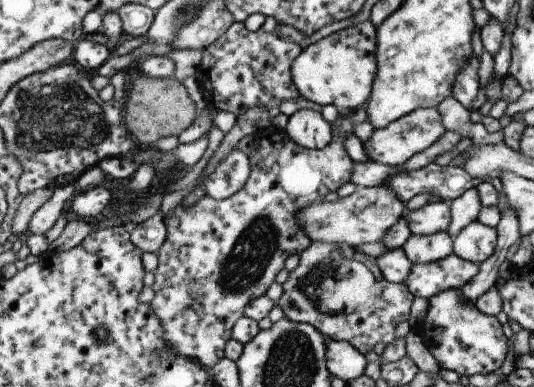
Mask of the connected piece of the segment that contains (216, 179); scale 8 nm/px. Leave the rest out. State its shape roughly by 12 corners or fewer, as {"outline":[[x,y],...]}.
{"outline":[[233,148],[205,178],[205,193],[222,200],[250,174],[248,157]]}

